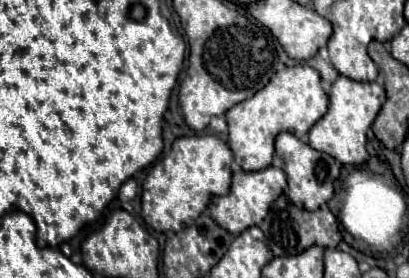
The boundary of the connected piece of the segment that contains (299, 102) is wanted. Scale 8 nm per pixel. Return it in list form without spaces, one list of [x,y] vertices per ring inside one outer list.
[[[293,66],[277,72],[271,82],[253,98],[235,104],[227,112],[229,148],[243,170],[263,170],[273,162],[273,142],[277,134],[291,132],[303,138],[311,126],[327,112],[327,94],[321,88],[319,72],[311,66]]]

